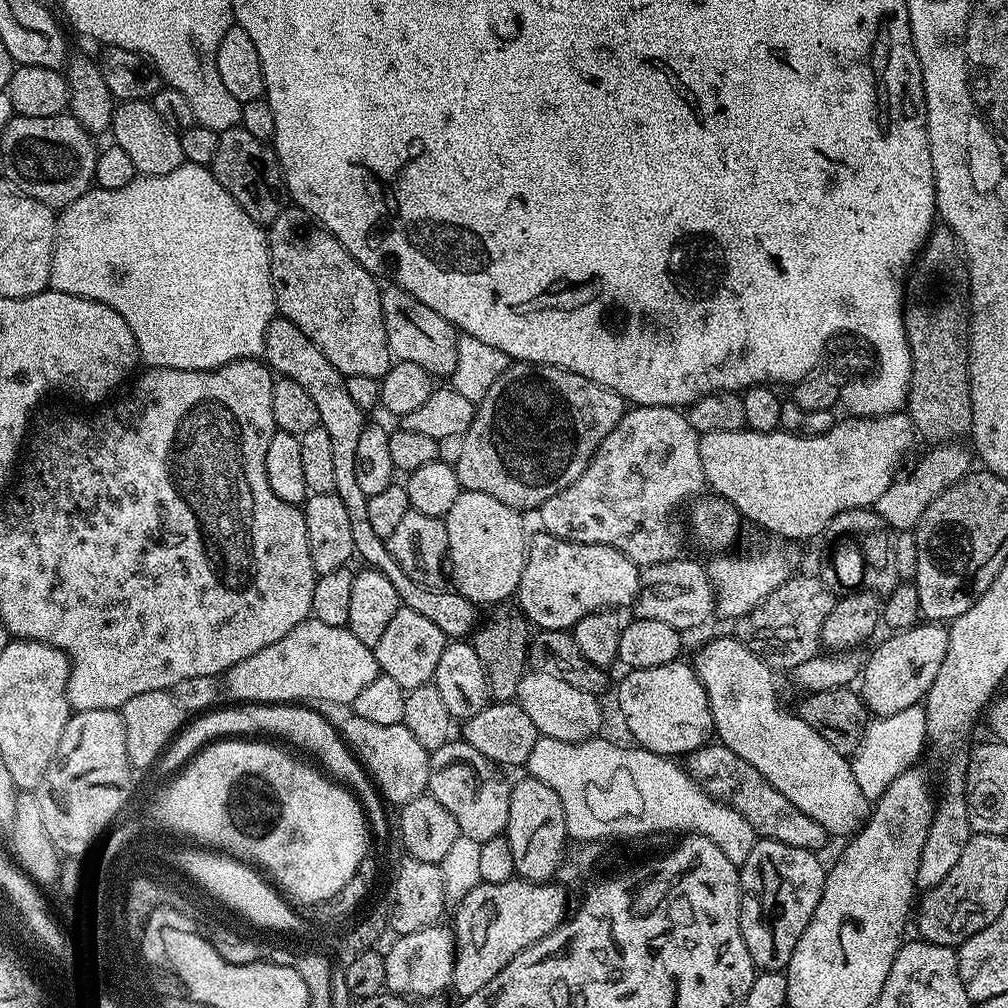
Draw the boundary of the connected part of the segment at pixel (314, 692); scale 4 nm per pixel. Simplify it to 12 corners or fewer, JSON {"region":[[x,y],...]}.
{"region":[[303,620],[223,673],[229,701],[351,706],[382,675],[347,626]]}

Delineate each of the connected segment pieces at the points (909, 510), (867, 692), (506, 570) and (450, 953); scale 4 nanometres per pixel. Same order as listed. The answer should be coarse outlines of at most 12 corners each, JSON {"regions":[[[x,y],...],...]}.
{"regions":[[[960,442],[929,447],[928,468],[893,480],[874,511],[912,532],[926,506],[973,471]],[[921,622],[864,661],[860,699],[873,717],[927,697],[948,628]],[[465,492],[442,518],[455,591],[477,606],[517,591],[519,511]],[[451,927],[396,936],[386,988],[405,998],[449,991]]]}

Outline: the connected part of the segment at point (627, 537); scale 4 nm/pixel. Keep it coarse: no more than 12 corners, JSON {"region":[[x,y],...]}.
{"region":[[629,407],[539,527],[641,569],[706,488],[681,409]]}

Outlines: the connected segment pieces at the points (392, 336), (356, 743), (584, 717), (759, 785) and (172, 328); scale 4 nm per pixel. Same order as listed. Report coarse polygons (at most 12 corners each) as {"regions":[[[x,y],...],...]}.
{"regions":[[[399,286],[382,318],[396,360],[432,377],[458,366],[458,329]],[[352,714],[342,735],[389,805],[428,792],[430,754],[403,723]],[[525,671],[515,703],[540,736],[601,735],[595,695],[556,674]],[[709,742],[692,779],[757,837],[823,853],[825,828],[746,758]],[[185,162],[59,213],[148,368],[263,357],[268,233]]]}

